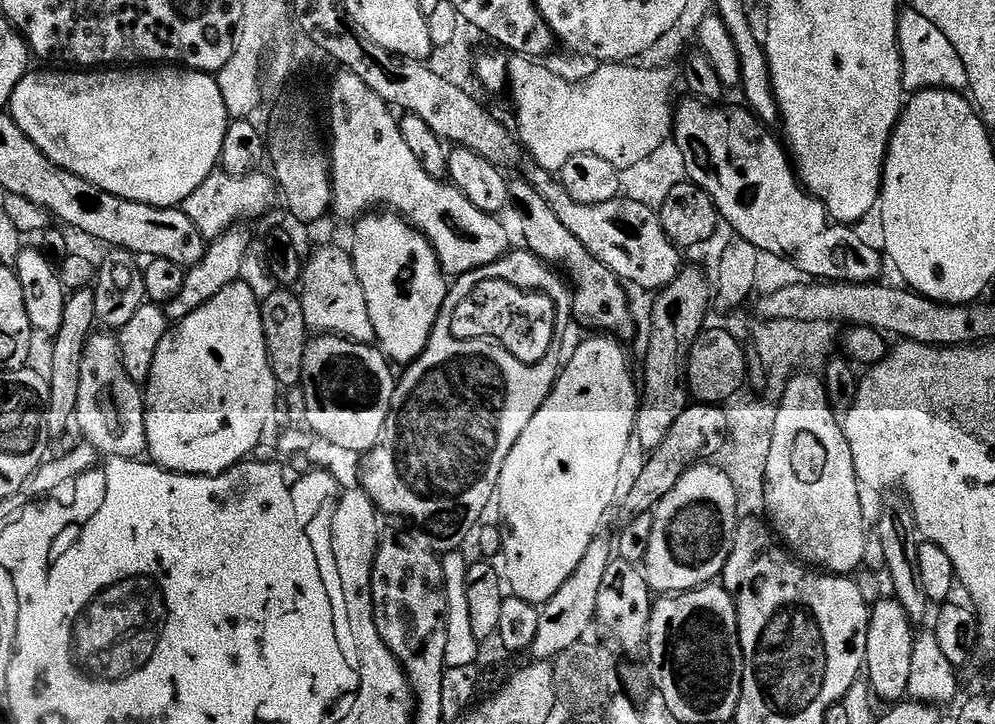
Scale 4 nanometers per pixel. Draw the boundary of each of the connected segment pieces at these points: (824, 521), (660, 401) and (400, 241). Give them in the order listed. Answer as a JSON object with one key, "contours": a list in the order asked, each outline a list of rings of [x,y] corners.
{"contours":[[[[799,374],[790,378],[776,414],[765,474],[765,513],[775,535],[797,559],[833,575],[848,576],[863,565],[869,540],[860,496],[862,486],[843,423],[829,402],[823,379]]],[[[685,267],[665,288],[659,289],[656,305],[652,308],[652,333],[648,336],[648,357],[644,360],[644,380],[642,376],[642,395],[640,409],[636,411],[636,435],[637,445],[645,448],[645,453],[651,454],[656,448],[662,446],[666,434],[670,434],[670,428],[674,422],[678,422],[678,414],[687,408],[690,403],[690,393],[686,387],[688,374],[688,356],[692,353],[694,342],[700,337],[705,327],[704,319],[710,315],[710,284],[708,280],[696,268]]],[[[376,210],[371,214],[365,214],[355,221],[354,228],[356,237],[352,240],[350,255],[352,265],[356,267],[358,282],[362,286],[362,294],[366,294],[370,322],[374,322],[375,343],[393,365],[413,364],[426,350],[435,320],[443,308],[443,300],[450,285],[446,273],[441,268],[440,260],[428,237],[418,238],[418,231],[395,211]]]]}

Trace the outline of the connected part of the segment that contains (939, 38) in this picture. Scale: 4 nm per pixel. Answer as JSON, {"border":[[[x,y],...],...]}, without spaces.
{"border":[[[905,7],[898,18],[898,42],[902,58],[902,82],[908,94],[924,92],[928,88],[947,88],[949,92],[963,93],[968,88],[966,66],[962,66],[962,58],[958,50],[954,50],[954,42],[930,22],[930,18],[922,18],[918,10]]]}

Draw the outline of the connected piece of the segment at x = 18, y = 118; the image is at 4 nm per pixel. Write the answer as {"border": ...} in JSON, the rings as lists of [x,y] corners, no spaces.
{"border":[[[183,66],[64,71],[68,72],[29,71],[18,82],[10,101],[13,122],[52,164],[123,200],[155,208],[183,205],[217,171],[230,117],[215,75]]]}

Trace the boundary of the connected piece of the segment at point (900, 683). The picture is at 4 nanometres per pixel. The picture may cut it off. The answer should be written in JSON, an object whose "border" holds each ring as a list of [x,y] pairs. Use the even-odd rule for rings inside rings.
{"border":[[[881,598],[873,603],[868,618],[868,641],[866,642],[866,680],[871,691],[889,702],[900,702],[908,696],[910,686],[911,659],[917,637],[914,635],[914,622],[895,598]]]}

